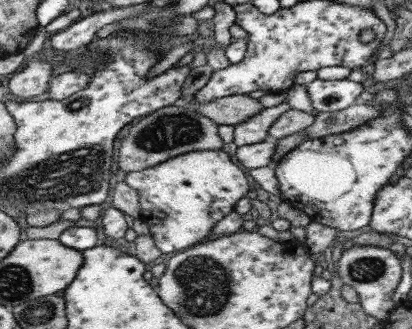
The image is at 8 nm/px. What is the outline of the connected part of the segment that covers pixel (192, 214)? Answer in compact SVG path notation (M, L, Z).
M199 150L192 151L186 154L178 155L177 157L168 159L159 163L158 165L154 165L152 167L148 167L146 169L142 169L140 171L132 171L128 173L126 177L125 183L131 188L134 189L138 193L138 197L140 197L140 219L148 225L151 233L151 237L155 242L155 247L162 254L172 254L174 252L180 252L181 250L185 250L187 248L193 247L197 242L207 241L207 238L210 235L210 231L216 227L216 223L221 221L222 218L226 217L230 212L234 212L235 205L246 195L247 192L250 191L250 185L248 185L248 179L246 179L246 173L234 165L230 157L223 151L213 151L213 150Z

